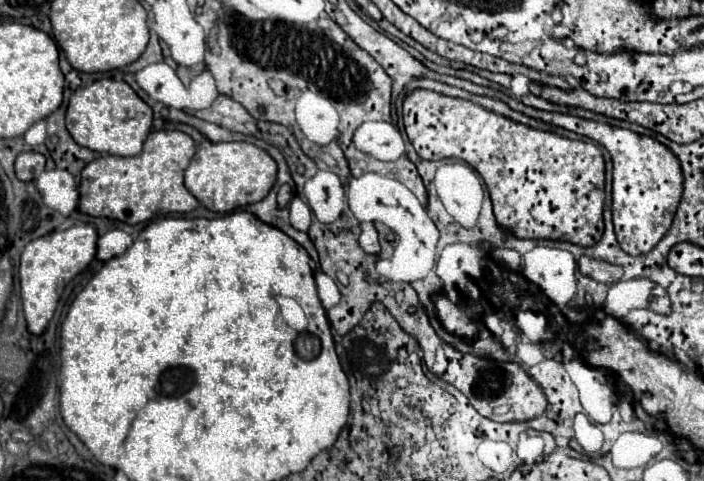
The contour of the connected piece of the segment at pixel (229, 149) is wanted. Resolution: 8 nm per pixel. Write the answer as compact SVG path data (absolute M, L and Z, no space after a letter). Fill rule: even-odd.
M217 142L199 146L185 170L187 190L213 212L233 212L263 200L277 178L275 160L259 146L249 142Z

